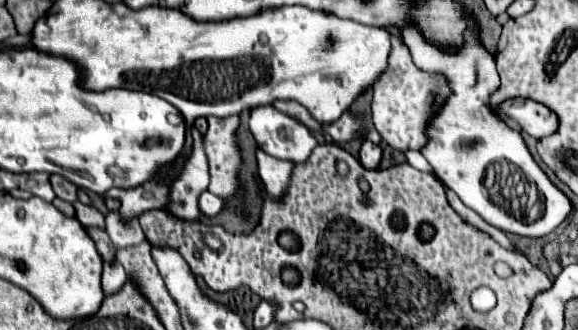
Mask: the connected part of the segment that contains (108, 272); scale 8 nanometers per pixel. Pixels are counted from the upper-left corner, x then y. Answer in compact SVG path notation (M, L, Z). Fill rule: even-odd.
M113 261L113 263L107 263L103 267L103 293L105 295L115 295L117 291L123 289L123 285L127 283L127 275L125 275L125 269L121 267L121 263Z

